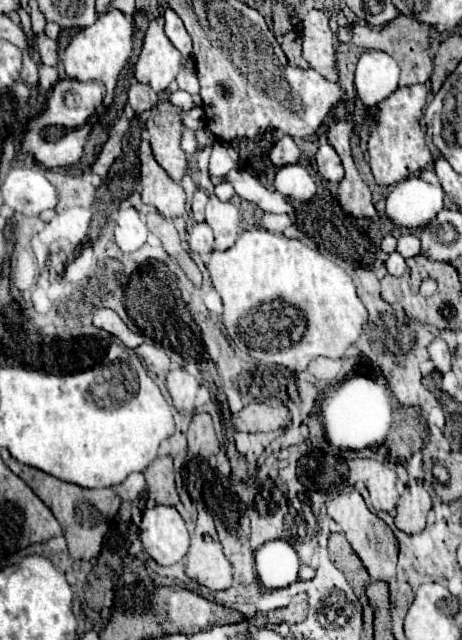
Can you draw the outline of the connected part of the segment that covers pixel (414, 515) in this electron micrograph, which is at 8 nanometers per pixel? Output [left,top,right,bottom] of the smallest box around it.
[395,484,431,534]

